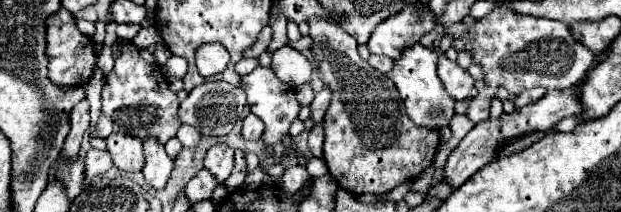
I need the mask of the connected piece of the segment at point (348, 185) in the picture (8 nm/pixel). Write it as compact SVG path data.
M310 17L308 21L314 61L318 61L318 75L324 87L332 91L330 107L324 115L324 161L328 165L330 175L338 181L338 185L354 195L386 195L400 183L416 179L434 159L438 145L440 145L440 133L438 129L426 129L420 125L414 125L404 109L404 103L394 87L394 83L372 69L368 61L360 59L356 51L356 41L346 31L342 31L340 25L332 23L326 17Z

